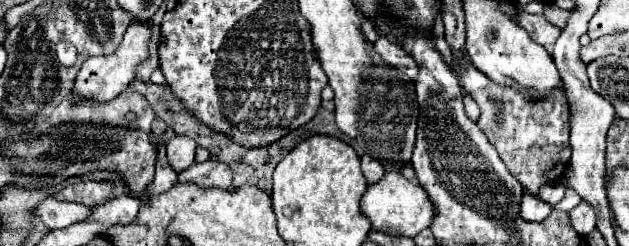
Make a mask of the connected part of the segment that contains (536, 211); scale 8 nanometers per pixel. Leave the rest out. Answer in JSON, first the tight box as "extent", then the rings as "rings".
{"extent":[519,196,551,222],"rings":[[[523,196],[521,206],[519,206],[519,214],[521,220],[525,222],[537,222],[537,220],[545,220],[551,212],[551,206],[539,198],[533,196]]]}

